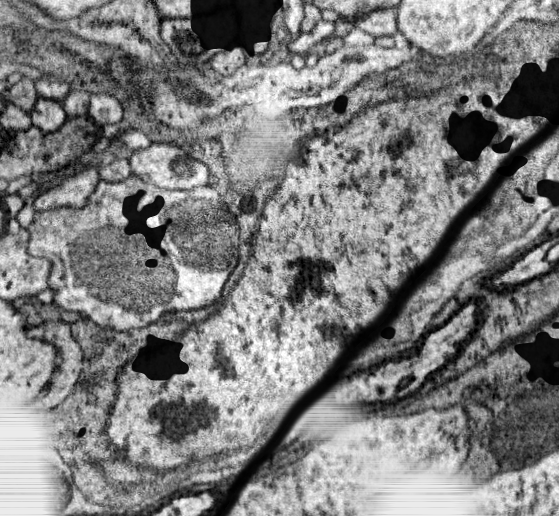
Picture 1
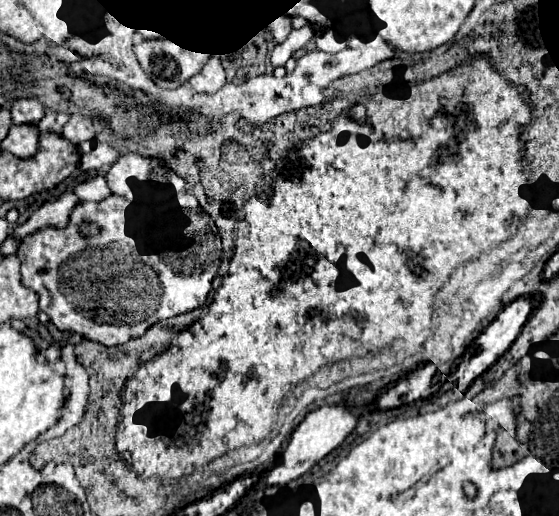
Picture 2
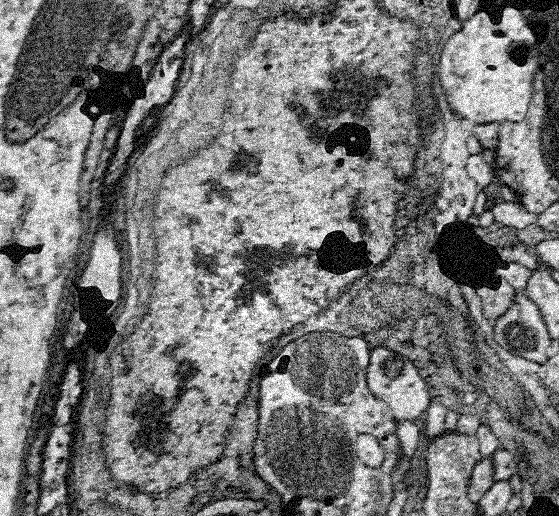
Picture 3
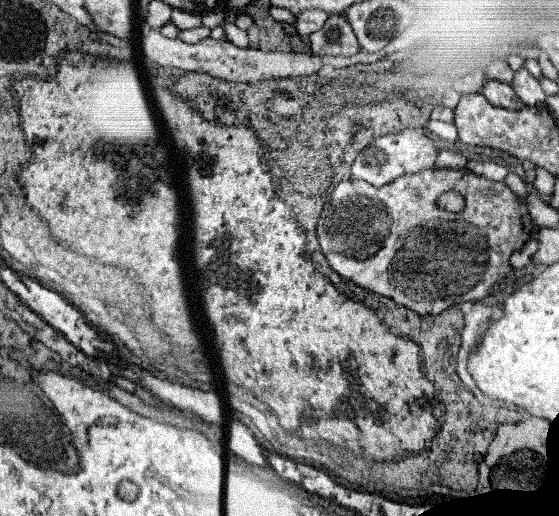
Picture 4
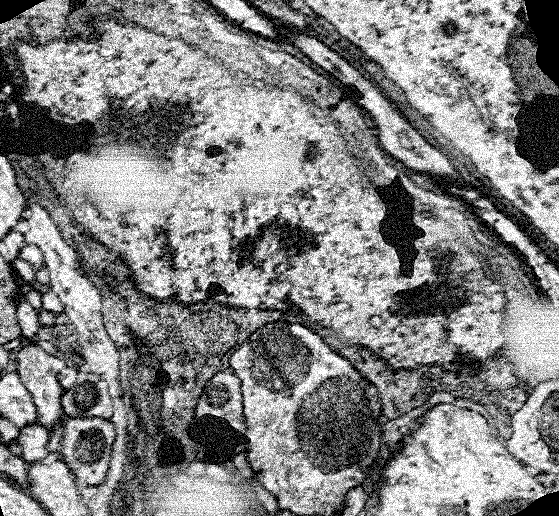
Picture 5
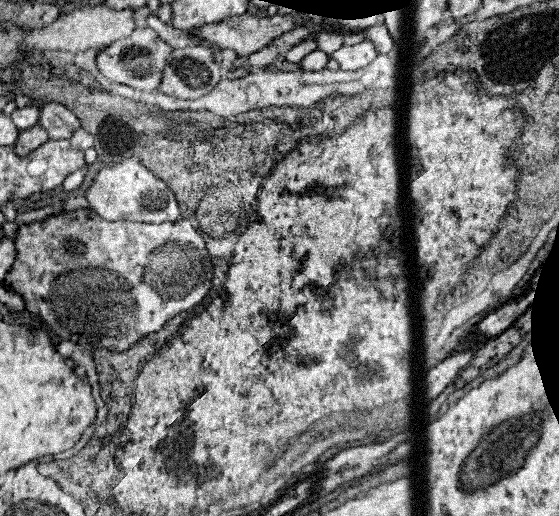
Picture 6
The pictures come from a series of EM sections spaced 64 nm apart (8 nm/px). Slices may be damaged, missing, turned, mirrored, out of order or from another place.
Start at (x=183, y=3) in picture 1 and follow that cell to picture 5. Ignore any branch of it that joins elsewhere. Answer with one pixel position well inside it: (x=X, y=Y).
(x=38, y=371)

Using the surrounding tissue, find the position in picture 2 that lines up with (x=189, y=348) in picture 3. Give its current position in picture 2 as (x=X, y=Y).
(x=245, y=362)

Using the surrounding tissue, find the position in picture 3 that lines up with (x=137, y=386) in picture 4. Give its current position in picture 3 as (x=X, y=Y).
(x=108, y=165)

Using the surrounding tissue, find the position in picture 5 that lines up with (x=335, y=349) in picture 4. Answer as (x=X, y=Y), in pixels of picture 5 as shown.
(x=386, y=297)

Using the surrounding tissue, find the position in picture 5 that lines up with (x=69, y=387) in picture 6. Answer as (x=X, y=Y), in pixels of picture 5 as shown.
(x=421, y=429)

